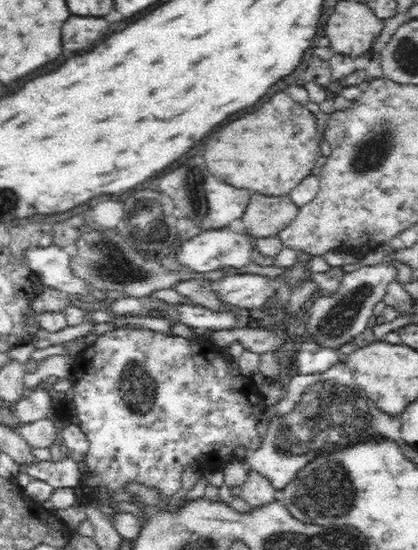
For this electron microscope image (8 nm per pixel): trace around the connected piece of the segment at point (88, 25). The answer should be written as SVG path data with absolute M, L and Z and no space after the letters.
M72 16L62 26L62 46L64 50L82 50L90 48L96 42L104 40L108 32L108 22L102 18L82 18Z

